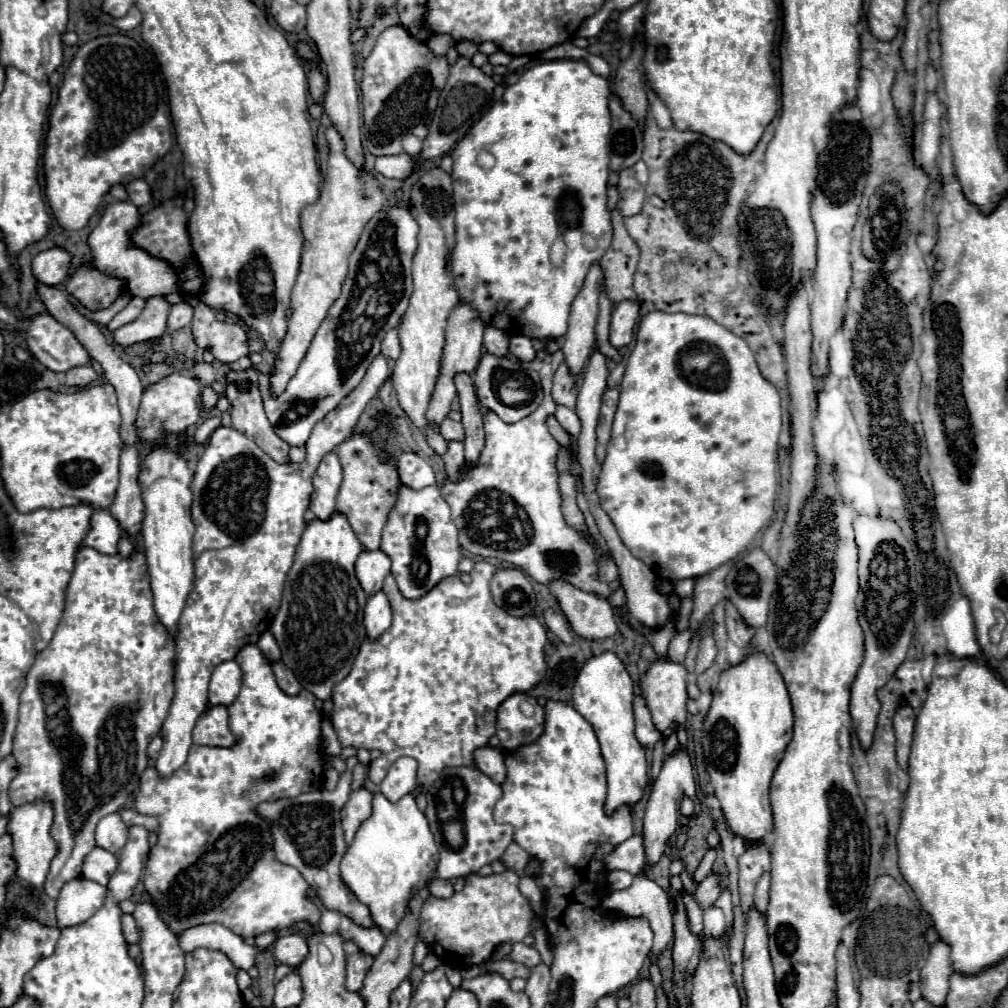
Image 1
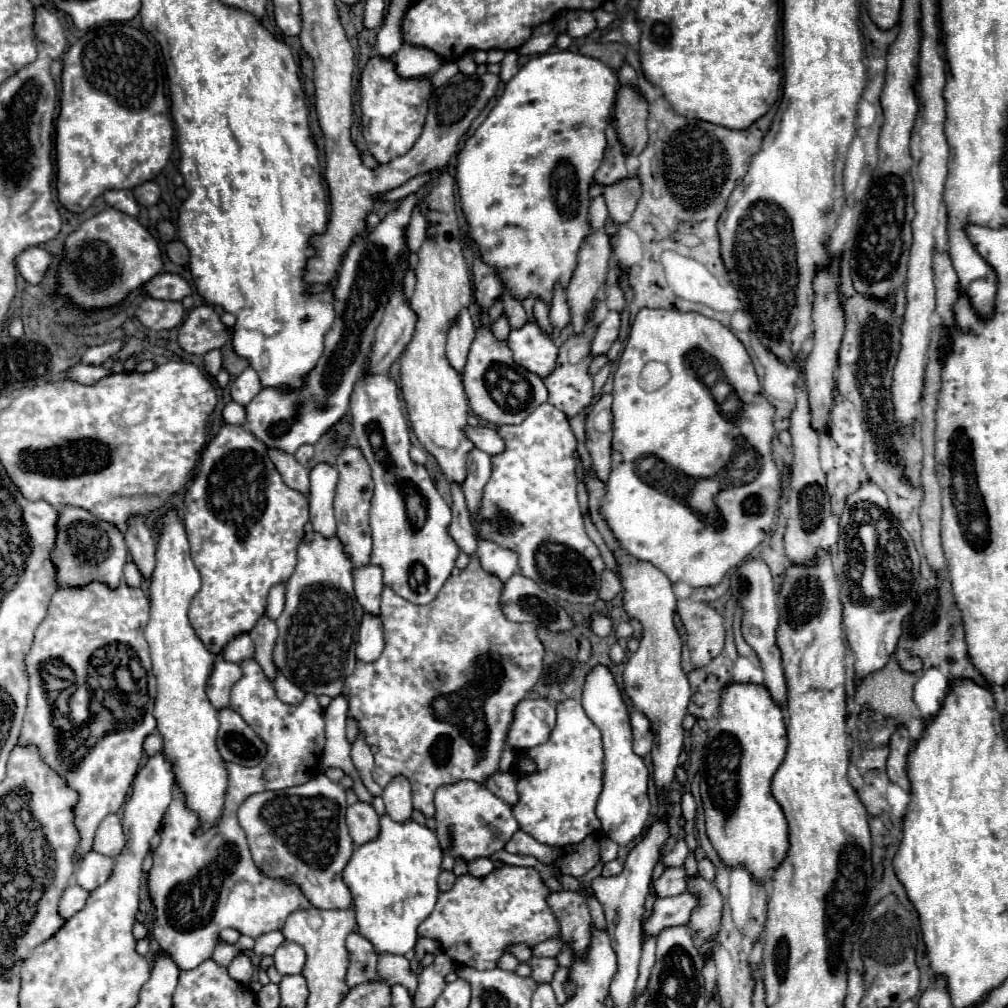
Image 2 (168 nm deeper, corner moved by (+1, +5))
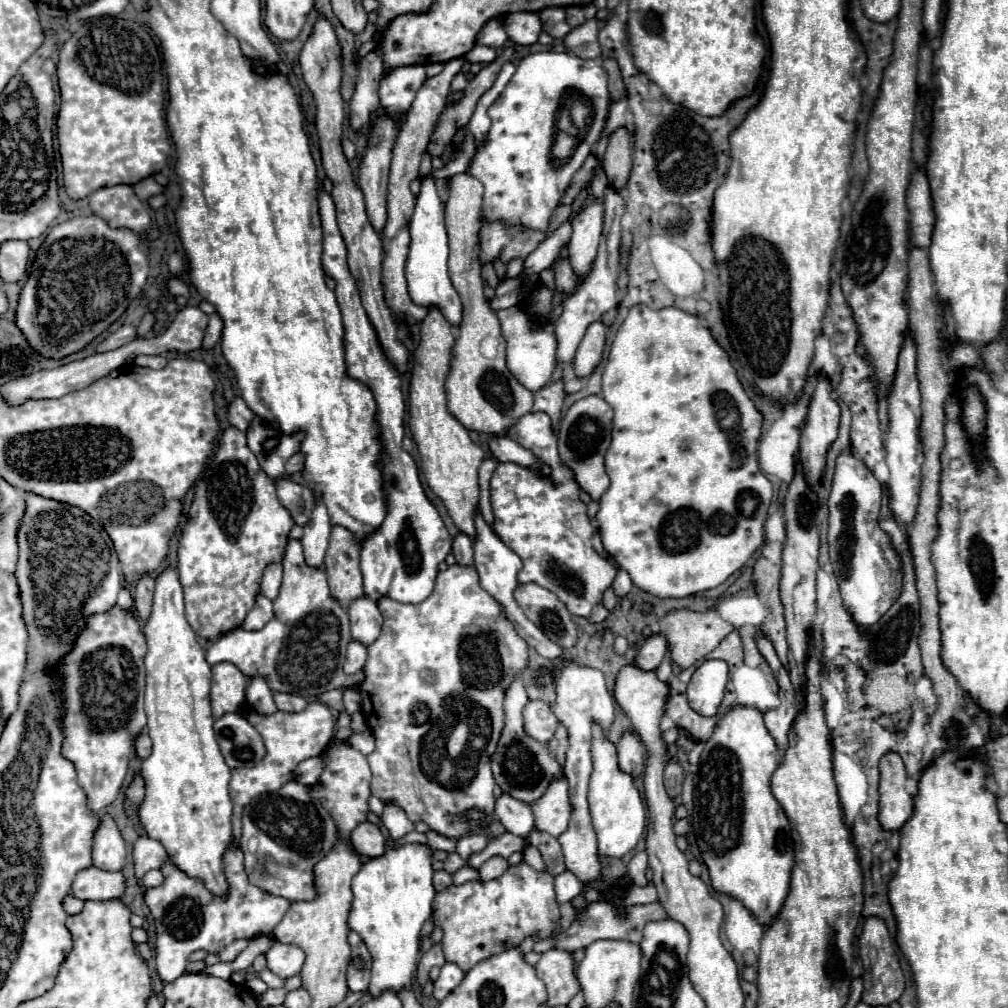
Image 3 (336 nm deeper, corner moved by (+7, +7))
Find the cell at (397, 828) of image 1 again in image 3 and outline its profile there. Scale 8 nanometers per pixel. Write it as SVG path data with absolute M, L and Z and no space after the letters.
M393 839L385 843L385 855L381 859L369 859L361 865L353 877L353 905L349 913L349 929L361 935L371 957L371 985L373 997L383 991L399 991L411 987L413 973L417 969L419 931L431 917L433 889L433 851L423 843L393 845Z

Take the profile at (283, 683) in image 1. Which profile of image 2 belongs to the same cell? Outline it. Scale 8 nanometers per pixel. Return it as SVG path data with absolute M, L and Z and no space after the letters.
M281 673L277 675L273 687L275 687L277 697L279 697L283 703L287 703L287 705L299 705L299 703L305 699L305 693L303 693L297 685L293 685L291 681L287 681L287 677L283 677Z

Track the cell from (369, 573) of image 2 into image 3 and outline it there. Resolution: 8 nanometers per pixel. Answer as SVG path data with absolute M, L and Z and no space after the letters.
M367 595L353 599L349 605L349 619L351 619L351 637L361 641L363 645L371 645L381 631L383 617L377 609L377 603Z

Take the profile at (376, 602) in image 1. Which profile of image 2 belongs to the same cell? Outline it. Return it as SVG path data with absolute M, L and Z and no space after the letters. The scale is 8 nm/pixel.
M363 617L361 629L359 629L359 639L357 639L357 649L355 655L359 661L371 663L377 661L383 651L383 627L379 617Z

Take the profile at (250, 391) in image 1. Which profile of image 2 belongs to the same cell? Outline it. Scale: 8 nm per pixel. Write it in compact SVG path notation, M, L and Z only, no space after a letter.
M269 449L269 457L275 463L285 485L303 493L305 497L309 497L309 469L303 467L301 463L297 463L295 457L287 455L287 453L271 453L271 449Z

